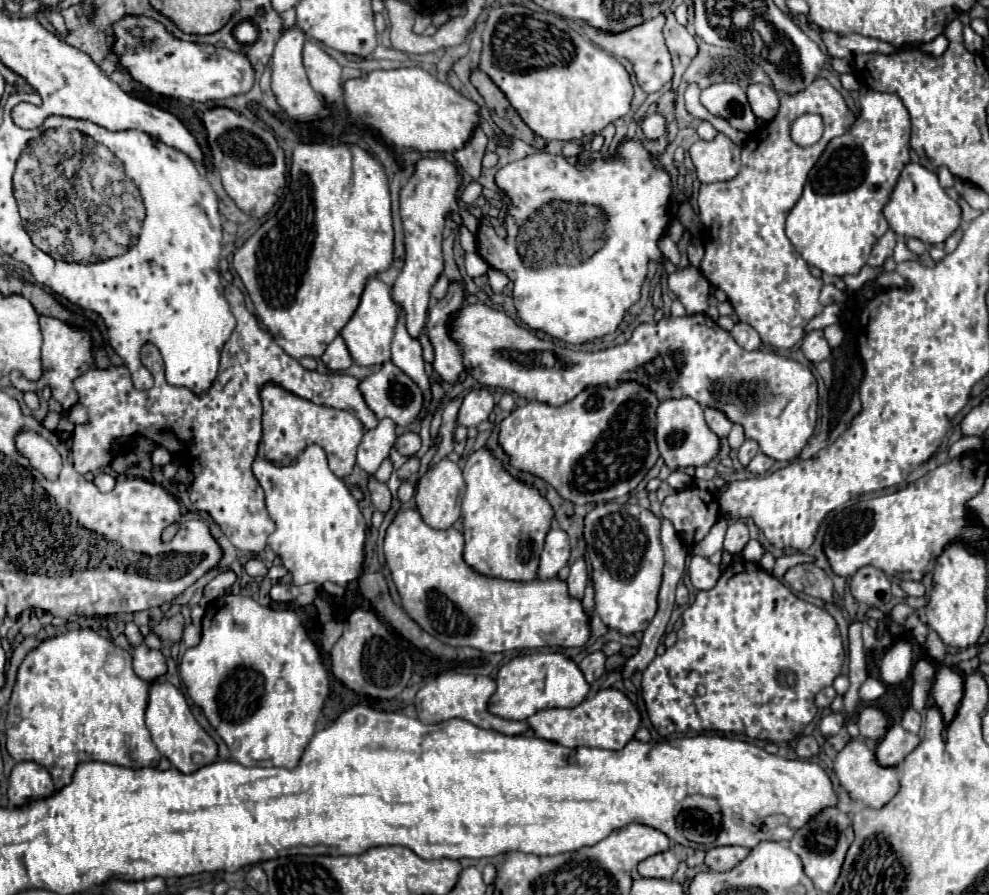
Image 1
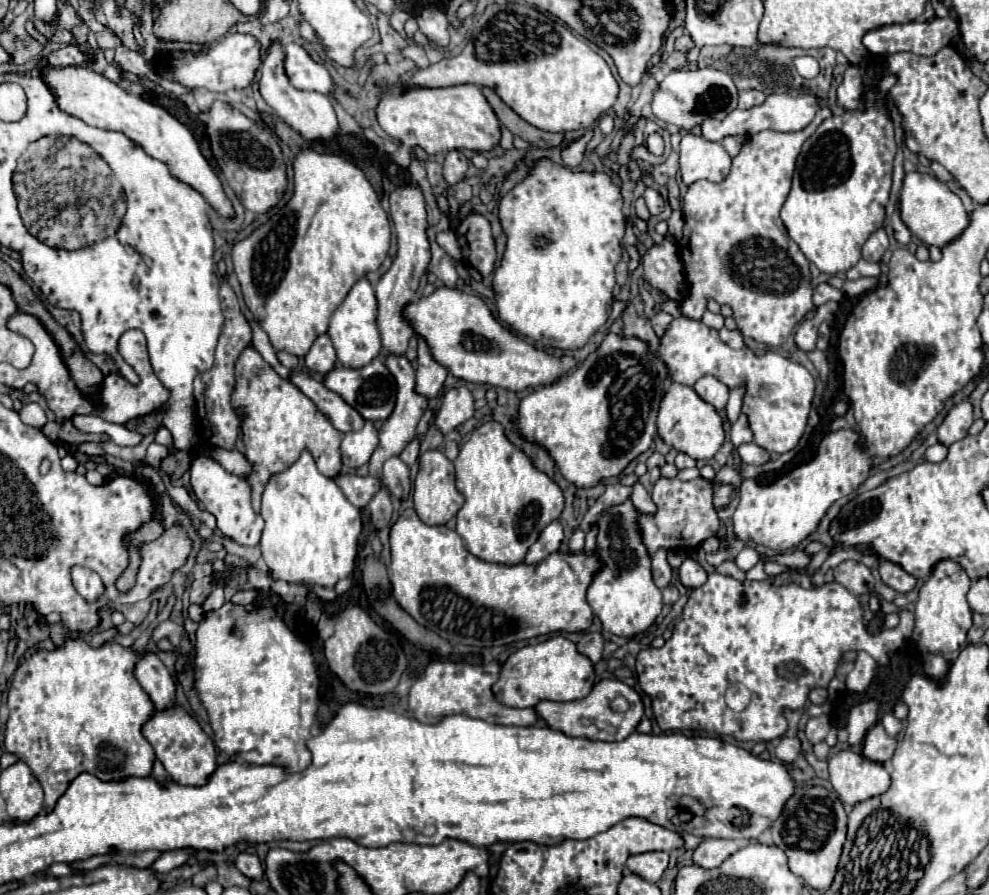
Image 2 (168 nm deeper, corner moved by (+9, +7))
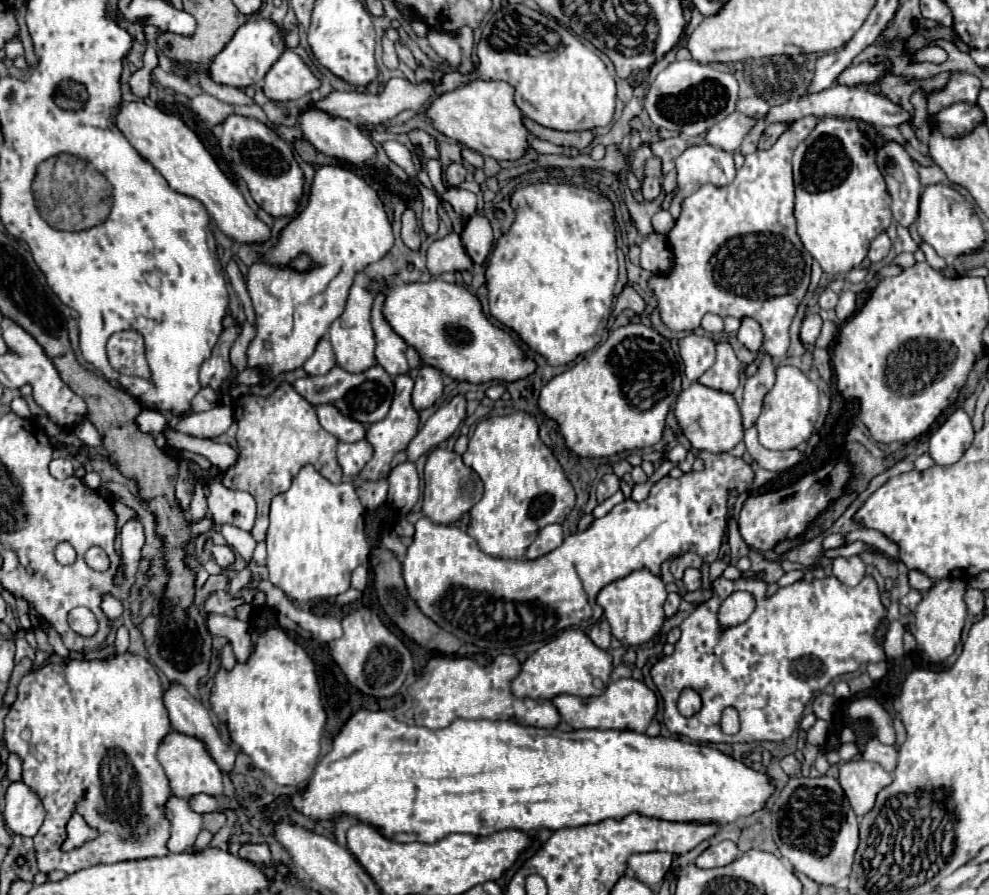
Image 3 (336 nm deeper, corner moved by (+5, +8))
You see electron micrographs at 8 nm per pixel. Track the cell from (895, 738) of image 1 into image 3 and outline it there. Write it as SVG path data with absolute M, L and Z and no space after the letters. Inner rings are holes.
M873 740L867 748L867 760L881 764L887 772L893 772L895 764L897 764L897 750L895 750L895 746L885 746L885 744Z

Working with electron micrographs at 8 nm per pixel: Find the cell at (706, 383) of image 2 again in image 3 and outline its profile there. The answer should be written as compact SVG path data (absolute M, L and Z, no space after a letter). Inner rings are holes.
M723 342L723 344L717 344L715 364L699 378L699 382L709 388L733 394L739 386L741 370L743 370L743 364L737 360L733 348L727 342Z

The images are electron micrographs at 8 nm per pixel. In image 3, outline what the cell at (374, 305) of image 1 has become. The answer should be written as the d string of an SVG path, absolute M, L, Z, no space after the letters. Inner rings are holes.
M357 284L351 286L343 314L329 328L329 342L333 346L337 366L341 366L343 370L347 370L351 374L359 374L375 364L375 356L373 356L375 334L373 334L371 322L369 322L371 304L373 304L373 296L365 286L357 286Z

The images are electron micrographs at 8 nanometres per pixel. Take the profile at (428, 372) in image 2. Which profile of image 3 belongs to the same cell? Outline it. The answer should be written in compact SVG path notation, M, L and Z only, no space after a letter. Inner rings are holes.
M423 366L415 378L415 388L413 388L413 408L417 412L433 406L443 394L443 382L441 382L441 372Z

